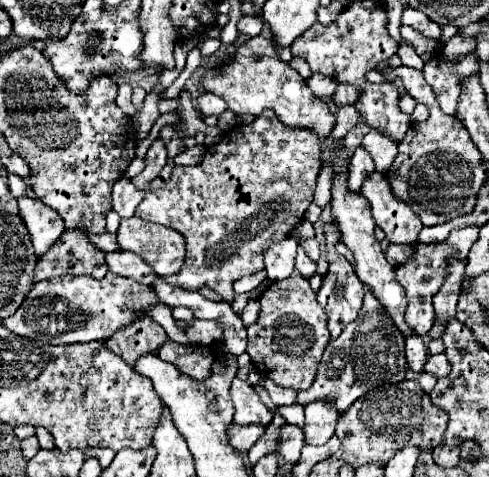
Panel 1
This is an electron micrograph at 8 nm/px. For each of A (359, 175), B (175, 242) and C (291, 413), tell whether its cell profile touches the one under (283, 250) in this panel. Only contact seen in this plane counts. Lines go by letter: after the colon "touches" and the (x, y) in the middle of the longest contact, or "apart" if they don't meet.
A: apart
B: apart
C: apart

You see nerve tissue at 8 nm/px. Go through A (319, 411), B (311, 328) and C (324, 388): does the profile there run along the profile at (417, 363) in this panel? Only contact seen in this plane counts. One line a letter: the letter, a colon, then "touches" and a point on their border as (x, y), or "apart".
A: apart
B: apart
C: touches (404, 353)

